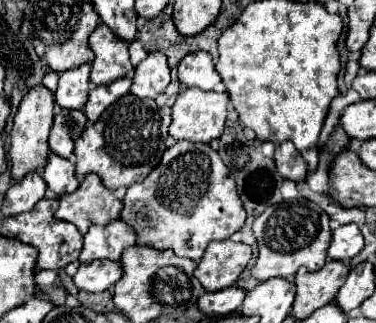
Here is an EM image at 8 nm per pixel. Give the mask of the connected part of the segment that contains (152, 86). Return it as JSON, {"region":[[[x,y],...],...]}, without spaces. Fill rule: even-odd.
{"region":[[[152,51],[134,69],[130,93],[140,99],[144,97],[156,99],[156,95],[160,95],[168,83],[170,83],[170,67],[166,63],[166,55],[160,51]]]}

